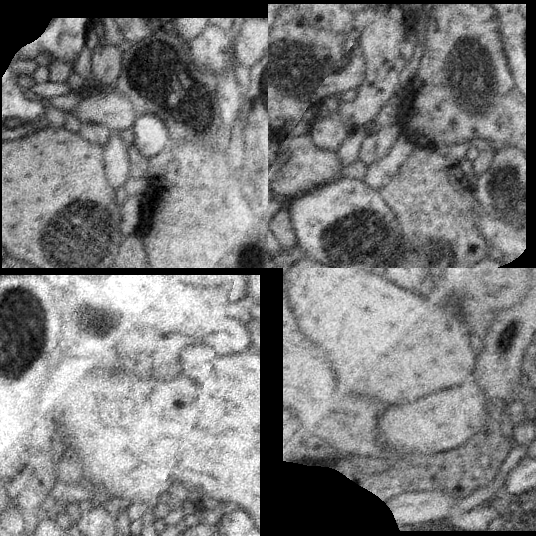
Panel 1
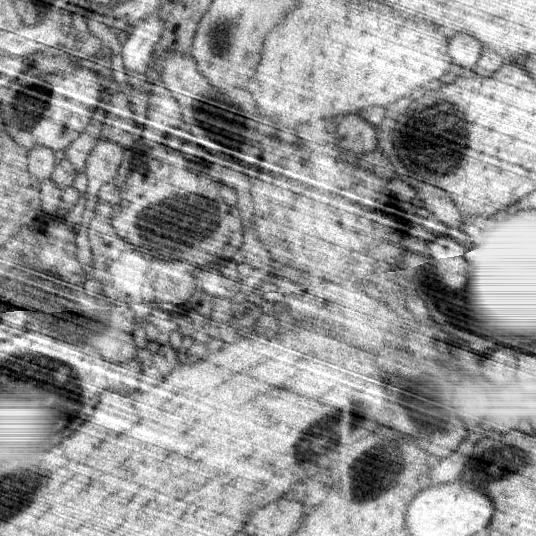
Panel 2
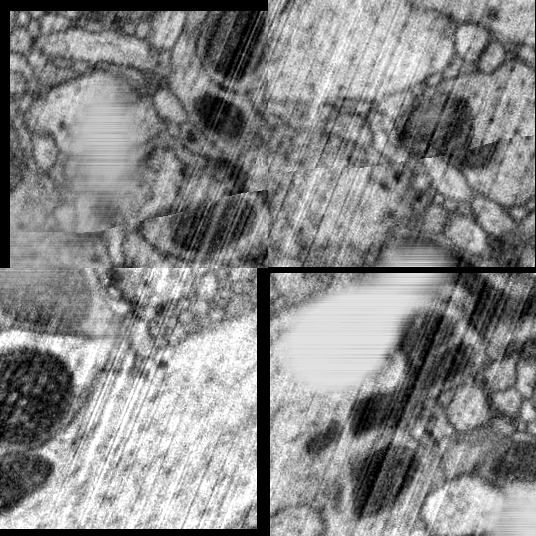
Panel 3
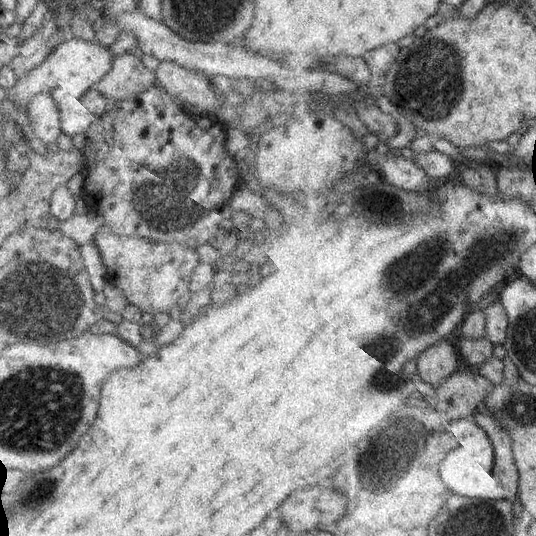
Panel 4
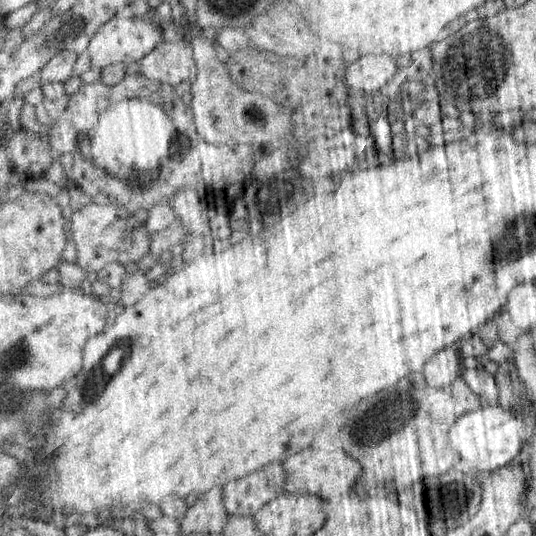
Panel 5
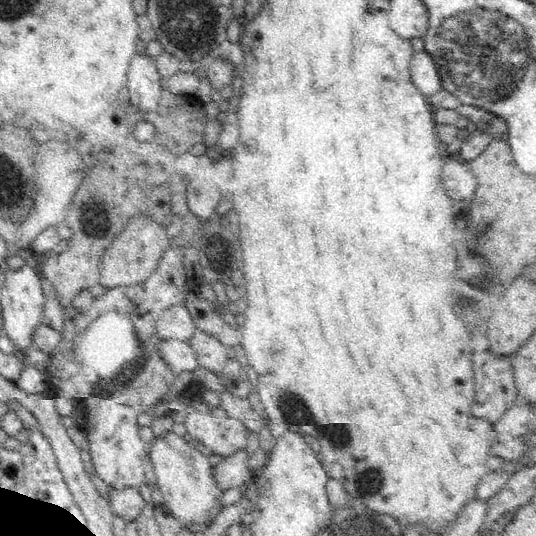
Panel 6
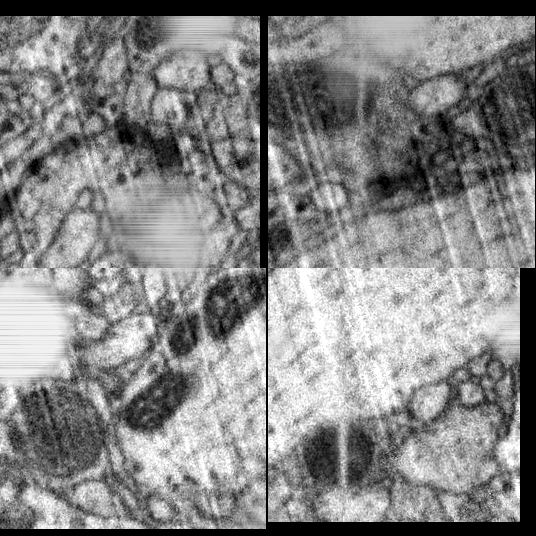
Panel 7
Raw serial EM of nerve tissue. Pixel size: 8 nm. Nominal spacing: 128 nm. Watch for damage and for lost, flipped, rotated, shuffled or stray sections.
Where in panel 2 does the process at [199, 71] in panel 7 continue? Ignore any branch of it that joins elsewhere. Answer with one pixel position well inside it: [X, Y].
[52, 111]

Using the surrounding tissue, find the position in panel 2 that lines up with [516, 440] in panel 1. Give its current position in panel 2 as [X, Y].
[159, 93]

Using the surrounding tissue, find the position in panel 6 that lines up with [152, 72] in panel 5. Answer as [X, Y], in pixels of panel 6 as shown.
[62, 302]

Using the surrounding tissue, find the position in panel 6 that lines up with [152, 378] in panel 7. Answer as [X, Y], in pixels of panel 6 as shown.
[342, 450]

